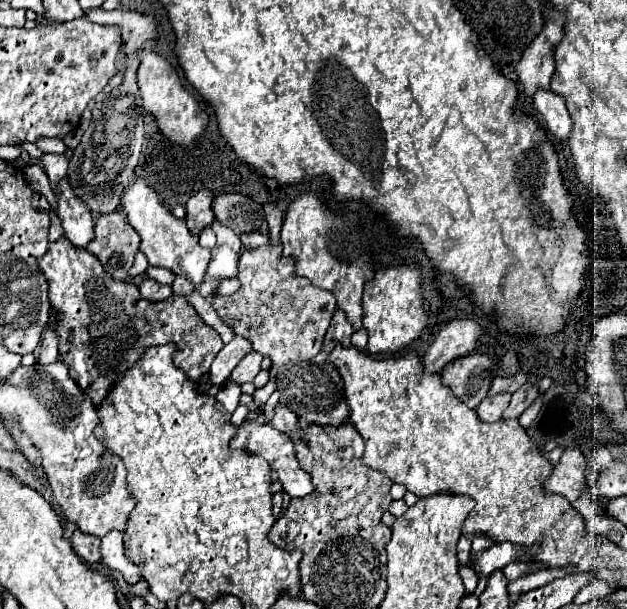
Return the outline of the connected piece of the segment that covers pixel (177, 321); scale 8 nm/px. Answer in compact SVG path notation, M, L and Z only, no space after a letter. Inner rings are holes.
M65 236L59 238L57 242L49 242L49 250L45 256L39 258L39 268L47 278L49 284L49 302L53 310L59 310L63 314L57 336L59 336L59 354L61 360L69 366L71 378L83 388L83 392L93 400L95 406L103 402L107 392L111 390L115 378L125 372L127 368L133 366L135 360L143 354L143 348L147 346L159 346L159 344L169 344L175 342L181 352L175 354L175 364L185 370L185 374L191 380L199 380L201 374L209 372L209 366L215 358L215 354L221 350L223 342L219 334L203 322L203 318L197 314L197 310L183 298L183 296L169 296L163 302L147 302L141 298L137 286L131 282L117 282L117 280L107 280L105 270L91 252L85 248L73 246Z

